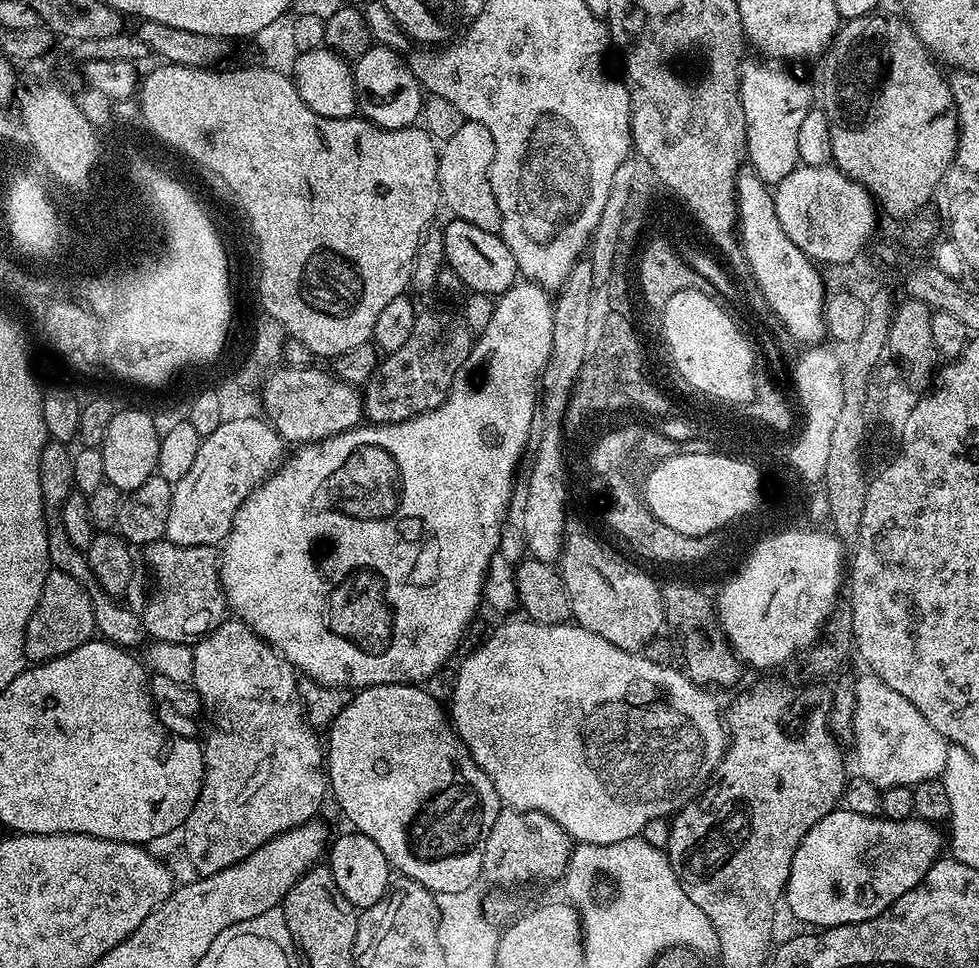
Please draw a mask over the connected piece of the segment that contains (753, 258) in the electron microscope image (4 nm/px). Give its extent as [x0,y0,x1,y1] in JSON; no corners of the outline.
[736,162,825,346]

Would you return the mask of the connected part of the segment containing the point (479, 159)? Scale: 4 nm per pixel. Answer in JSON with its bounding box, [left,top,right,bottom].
[438,120,500,233]

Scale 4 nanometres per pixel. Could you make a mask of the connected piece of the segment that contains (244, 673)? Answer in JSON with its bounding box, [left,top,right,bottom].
[182,618,329,877]

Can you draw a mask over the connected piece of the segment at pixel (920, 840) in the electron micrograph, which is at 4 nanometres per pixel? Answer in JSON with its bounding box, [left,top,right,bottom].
[786,806,946,929]

